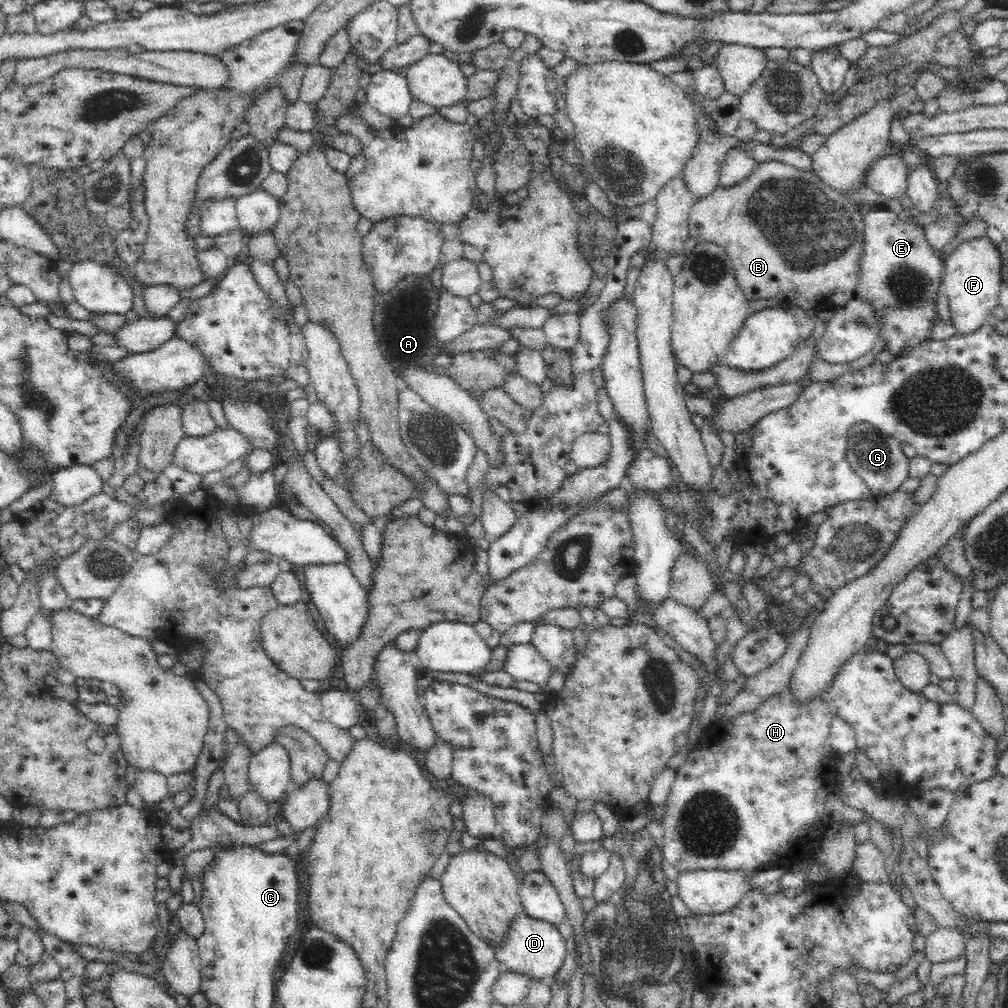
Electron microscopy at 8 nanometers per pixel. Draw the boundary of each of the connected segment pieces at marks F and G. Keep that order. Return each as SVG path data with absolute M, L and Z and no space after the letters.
M987 235L962 242L945 259L943 291L951 310L952 325L963 334L987 324L987 316L999 305L1002 281L1002 254Z
M858 422L847 431L845 458L874 495L884 496L900 488L909 477L909 460L905 458L901 442L868 423Z

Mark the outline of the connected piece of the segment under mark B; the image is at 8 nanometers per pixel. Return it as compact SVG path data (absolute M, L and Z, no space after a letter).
M776 160L757 163L756 168L752 170L750 176L744 181L732 187L720 186L709 195L695 200L689 212L688 228L691 243L711 242L724 249L724 252L732 259L733 275L735 276L736 284L750 301L776 298L776 300L781 301L786 306L796 304L796 306L800 306L804 310L814 309L819 315L822 315L827 314L832 309L841 307L848 300L852 300L855 297L855 286L858 282L857 274L859 273L860 259L863 255L863 215L854 201L844 197L842 193L825 184L812 171L802 171L796 169L795 166Z

